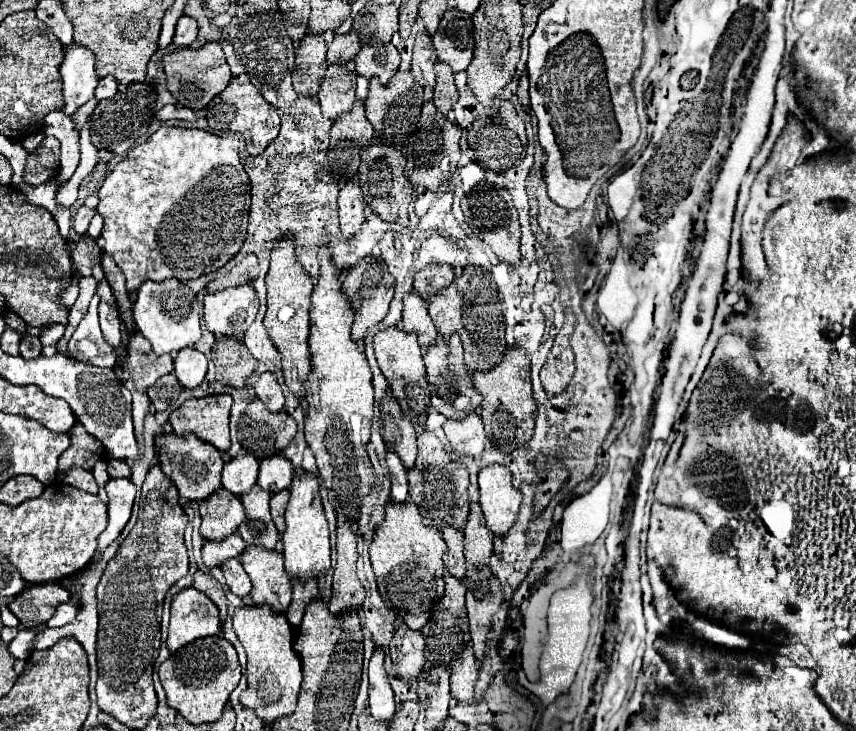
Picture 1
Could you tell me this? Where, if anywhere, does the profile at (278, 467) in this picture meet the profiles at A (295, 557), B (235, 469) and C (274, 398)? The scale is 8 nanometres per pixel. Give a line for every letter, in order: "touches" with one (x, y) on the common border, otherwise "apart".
A: touches (291, 481)
B: touches (258, 472)
C: apart

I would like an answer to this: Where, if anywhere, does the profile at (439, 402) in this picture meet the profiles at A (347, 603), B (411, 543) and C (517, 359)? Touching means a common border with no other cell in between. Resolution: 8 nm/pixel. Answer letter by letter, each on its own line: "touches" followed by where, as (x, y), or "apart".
A: apart
B: apart
C: touches (476, 389)

